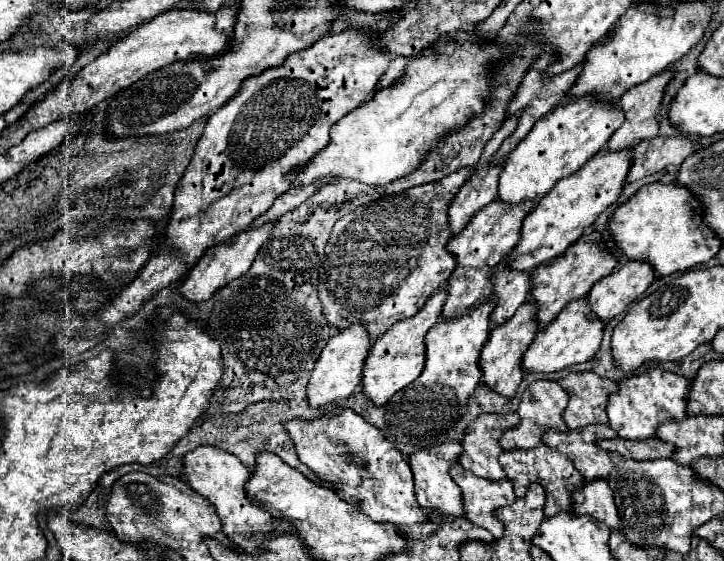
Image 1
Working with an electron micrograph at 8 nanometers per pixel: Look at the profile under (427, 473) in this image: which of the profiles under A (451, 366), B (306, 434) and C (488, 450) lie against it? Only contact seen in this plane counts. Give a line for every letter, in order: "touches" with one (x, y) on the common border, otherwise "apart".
A: touches (434, 446)
B: touches (414, 491)
C: touches (461, 452)

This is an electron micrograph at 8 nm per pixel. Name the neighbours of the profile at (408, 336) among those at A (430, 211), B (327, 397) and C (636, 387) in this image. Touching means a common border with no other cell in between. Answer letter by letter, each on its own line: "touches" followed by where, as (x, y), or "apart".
A: touches (411, 316)
B: touches (363, 366)
C: apart

